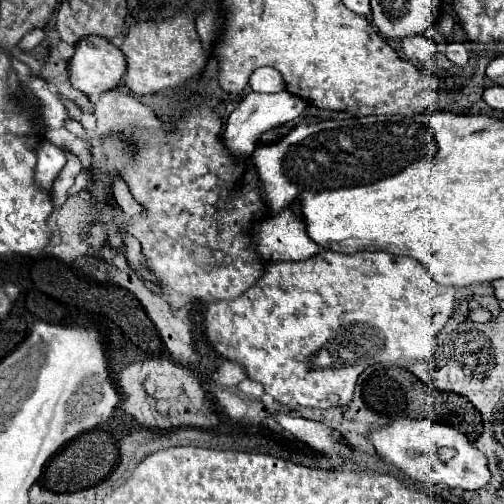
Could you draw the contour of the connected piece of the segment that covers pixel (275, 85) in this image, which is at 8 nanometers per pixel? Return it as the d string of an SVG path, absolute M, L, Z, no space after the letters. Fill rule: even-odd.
M262 66L258 68L252 78L250 78L250 88L254 92L268 92L268 94L274 94L274 92L280 92L284 90L284 80L280 76L280 72L276 68L270 68L270 66Z

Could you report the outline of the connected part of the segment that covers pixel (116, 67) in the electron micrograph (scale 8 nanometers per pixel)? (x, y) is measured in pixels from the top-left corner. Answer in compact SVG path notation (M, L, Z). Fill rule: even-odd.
M90 34L74 44L74 56L68 62L68 70L70 70L70 82L74 88L84 92L86 96L96 96L120 84L126 72L126 60L124 60L124 54L110 40Z

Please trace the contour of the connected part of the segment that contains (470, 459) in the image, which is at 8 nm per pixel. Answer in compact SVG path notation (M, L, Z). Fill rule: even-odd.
M396 418L388 426L370 428L370 444L378 456L398 466L410 478L428 484L446 484L450 488L478 490L490 480L486 456L478 452L467 436L446 424L434 424L418 418Z

